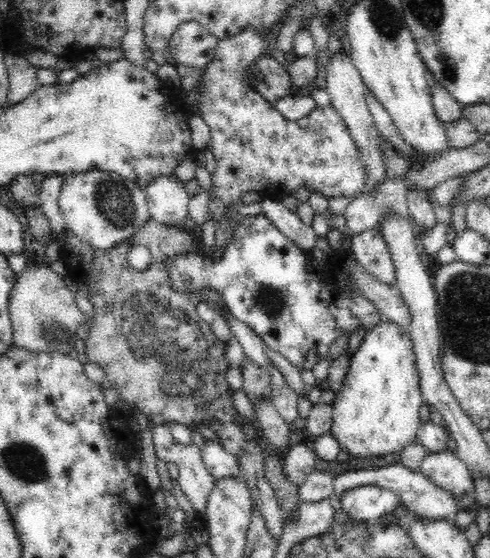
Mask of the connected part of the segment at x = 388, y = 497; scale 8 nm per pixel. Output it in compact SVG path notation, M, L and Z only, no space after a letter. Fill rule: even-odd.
M370 485L351 488L340 500L341 511L361 523L380 522L386 514L394 513L402 503L401 497L394 491Z

